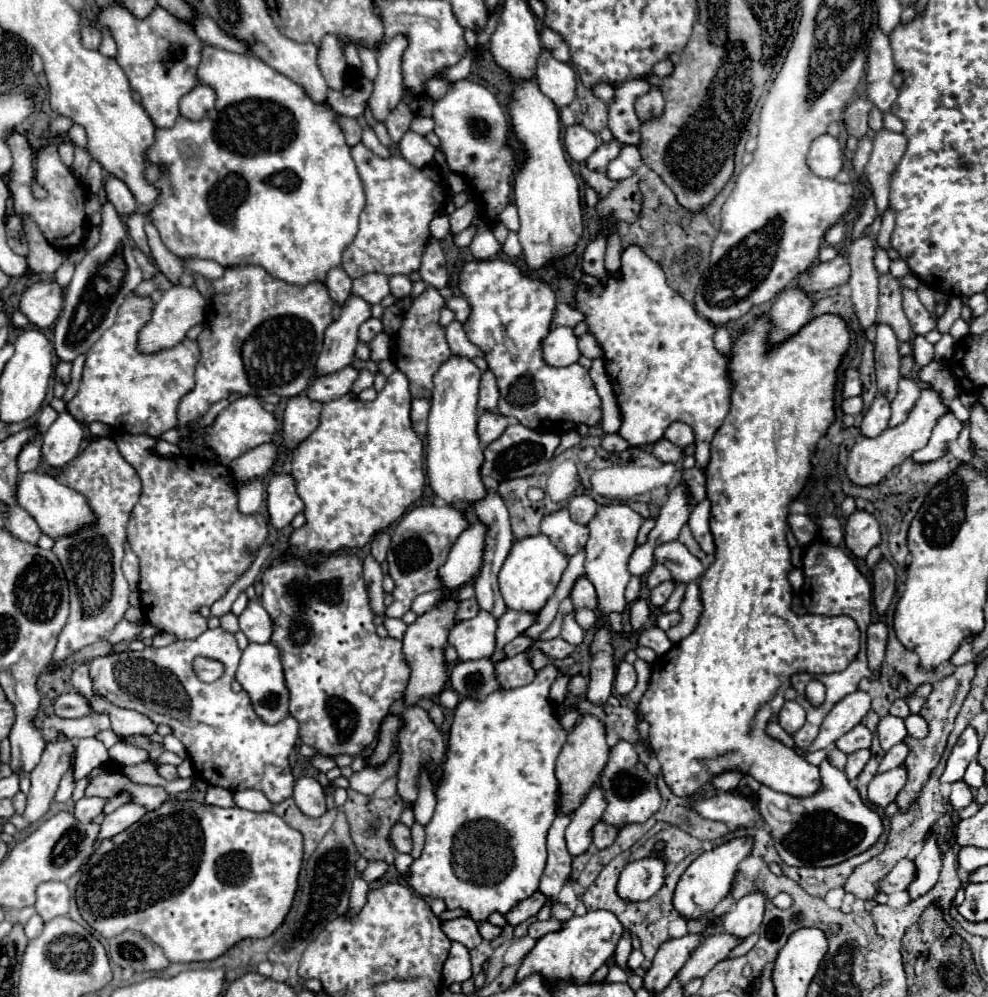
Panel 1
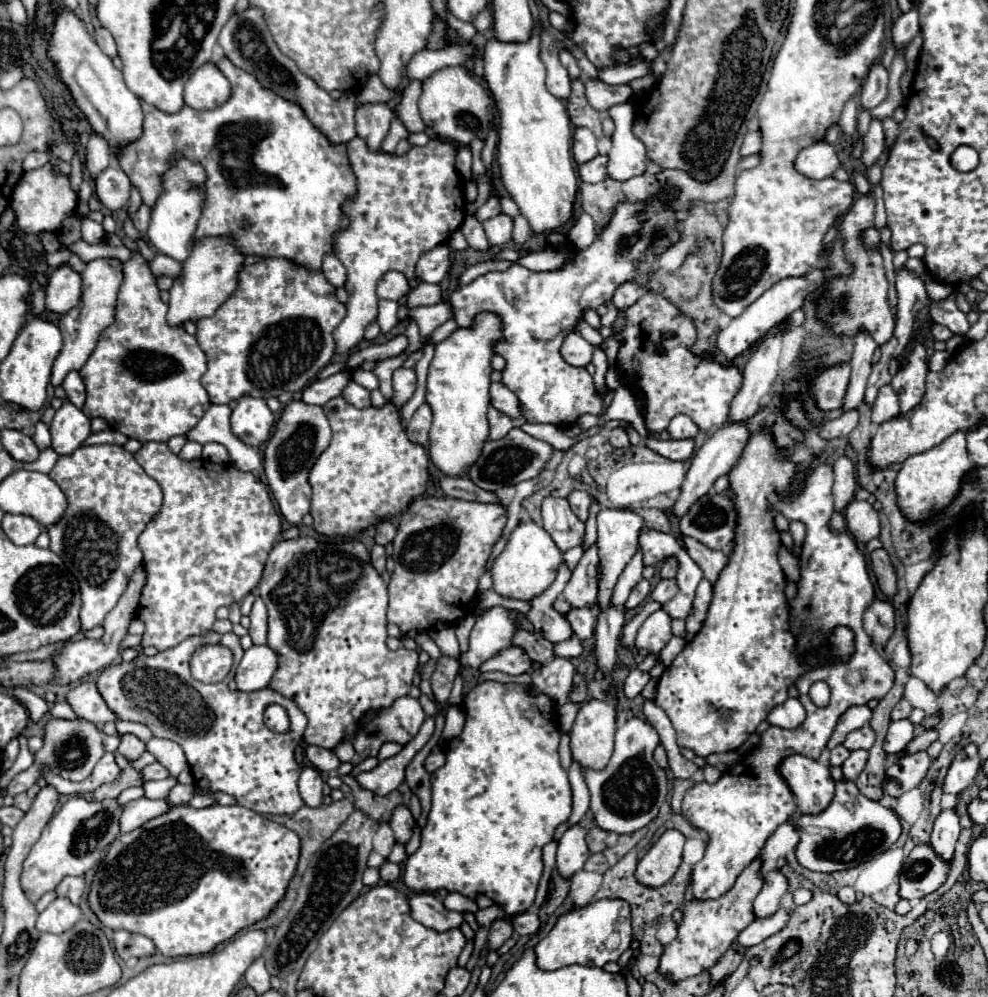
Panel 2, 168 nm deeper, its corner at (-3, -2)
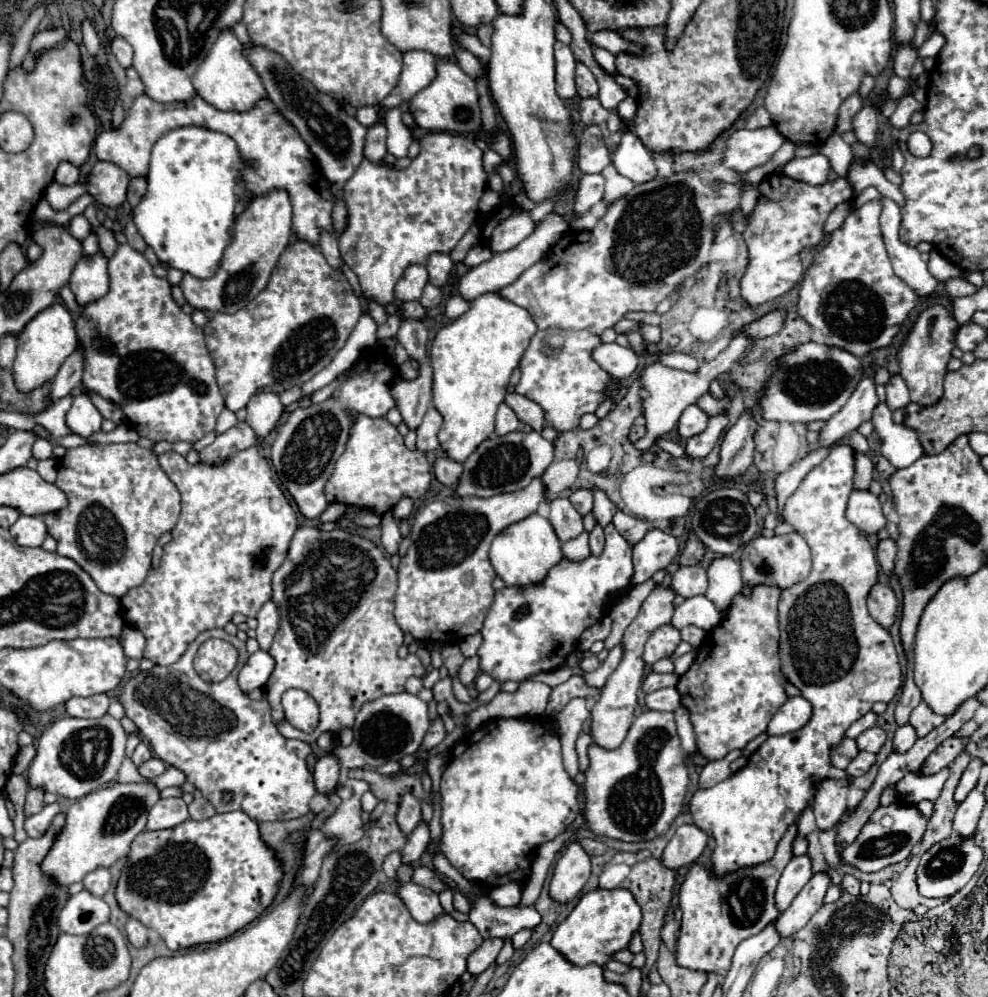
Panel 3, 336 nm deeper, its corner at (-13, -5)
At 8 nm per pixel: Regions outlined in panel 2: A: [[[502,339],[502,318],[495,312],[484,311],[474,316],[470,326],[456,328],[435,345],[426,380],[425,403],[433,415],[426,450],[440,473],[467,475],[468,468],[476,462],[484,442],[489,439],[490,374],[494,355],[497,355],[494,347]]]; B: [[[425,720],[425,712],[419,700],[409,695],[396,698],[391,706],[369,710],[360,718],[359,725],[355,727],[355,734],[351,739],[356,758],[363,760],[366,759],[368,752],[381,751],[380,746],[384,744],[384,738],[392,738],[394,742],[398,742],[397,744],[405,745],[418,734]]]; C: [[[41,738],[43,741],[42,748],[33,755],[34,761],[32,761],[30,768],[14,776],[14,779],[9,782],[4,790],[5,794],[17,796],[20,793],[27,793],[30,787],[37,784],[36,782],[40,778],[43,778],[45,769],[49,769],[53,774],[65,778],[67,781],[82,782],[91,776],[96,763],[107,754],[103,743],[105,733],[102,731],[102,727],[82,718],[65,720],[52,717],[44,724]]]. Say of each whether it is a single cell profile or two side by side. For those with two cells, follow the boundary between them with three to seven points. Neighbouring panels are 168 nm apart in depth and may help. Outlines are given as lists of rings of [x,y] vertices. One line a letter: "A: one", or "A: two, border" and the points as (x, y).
A: one
B: one
C: one

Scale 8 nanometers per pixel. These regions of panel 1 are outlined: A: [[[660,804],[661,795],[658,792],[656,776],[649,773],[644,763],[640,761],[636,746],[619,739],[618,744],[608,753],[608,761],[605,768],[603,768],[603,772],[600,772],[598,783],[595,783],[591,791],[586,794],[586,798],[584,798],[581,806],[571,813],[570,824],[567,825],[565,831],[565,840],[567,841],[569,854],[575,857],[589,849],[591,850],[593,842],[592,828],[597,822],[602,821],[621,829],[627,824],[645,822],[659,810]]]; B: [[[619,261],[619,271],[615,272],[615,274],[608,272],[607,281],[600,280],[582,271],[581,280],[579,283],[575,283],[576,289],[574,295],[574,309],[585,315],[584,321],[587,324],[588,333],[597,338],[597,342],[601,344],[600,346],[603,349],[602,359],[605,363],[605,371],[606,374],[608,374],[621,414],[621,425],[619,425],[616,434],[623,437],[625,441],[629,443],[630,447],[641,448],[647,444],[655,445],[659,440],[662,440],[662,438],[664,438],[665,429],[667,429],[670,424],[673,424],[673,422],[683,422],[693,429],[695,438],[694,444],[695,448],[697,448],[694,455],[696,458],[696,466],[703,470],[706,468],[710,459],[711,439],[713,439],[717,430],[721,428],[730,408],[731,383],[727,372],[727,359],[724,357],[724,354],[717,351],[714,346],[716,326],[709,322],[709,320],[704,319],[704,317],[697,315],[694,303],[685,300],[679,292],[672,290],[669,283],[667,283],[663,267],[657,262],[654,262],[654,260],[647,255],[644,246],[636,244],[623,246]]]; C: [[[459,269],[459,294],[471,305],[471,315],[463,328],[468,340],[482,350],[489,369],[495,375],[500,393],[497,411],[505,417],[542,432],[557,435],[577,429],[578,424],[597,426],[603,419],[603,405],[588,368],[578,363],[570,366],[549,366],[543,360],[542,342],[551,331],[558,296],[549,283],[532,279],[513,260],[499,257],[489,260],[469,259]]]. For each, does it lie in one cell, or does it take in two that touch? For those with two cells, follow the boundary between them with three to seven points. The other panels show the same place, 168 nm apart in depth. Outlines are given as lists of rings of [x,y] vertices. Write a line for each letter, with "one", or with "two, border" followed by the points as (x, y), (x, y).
A: two, border (598, 782), (606, 801), (602, 820)
B: one
C: one

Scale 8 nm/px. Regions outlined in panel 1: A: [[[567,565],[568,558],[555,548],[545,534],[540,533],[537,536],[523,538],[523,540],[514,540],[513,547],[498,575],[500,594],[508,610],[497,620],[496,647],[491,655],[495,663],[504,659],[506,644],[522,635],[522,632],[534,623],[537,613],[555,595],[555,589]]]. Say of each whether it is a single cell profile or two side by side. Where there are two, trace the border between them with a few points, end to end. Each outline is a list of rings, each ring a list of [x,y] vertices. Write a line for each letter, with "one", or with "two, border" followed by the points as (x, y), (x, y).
A: two, border (508, 609), (534, 612), (536, 614)

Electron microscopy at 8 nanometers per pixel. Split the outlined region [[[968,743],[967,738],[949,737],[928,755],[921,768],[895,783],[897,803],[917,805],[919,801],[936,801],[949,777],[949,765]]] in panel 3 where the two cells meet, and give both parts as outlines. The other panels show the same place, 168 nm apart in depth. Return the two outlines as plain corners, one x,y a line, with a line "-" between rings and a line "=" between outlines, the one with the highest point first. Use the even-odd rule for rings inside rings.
949,737
948,740
940,743
933,753
928,755
927,760
917,770
917,773
922,776
929,776
938,773
941,769
949,768
949,765
954,762
954,759
964,749
966,743
968,743
967,738
=
949,768
941,769
938,773
929,776
922,776
917,771
908,773
906,777
895,783
897,787
897,803
915,806
922,800
936,801
948,777

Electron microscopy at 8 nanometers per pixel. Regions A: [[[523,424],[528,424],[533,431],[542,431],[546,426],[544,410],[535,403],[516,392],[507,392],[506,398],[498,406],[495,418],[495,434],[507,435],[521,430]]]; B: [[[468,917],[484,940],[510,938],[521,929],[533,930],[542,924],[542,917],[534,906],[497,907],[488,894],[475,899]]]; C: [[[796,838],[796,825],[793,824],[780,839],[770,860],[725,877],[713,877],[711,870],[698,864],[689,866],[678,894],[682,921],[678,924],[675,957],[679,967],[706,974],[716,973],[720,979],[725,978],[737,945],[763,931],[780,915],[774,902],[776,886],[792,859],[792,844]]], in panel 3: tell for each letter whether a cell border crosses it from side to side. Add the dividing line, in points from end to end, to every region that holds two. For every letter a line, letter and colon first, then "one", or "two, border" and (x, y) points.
A: two, border (503, 401), (514, 413), (522, 424)
B: one
C: one

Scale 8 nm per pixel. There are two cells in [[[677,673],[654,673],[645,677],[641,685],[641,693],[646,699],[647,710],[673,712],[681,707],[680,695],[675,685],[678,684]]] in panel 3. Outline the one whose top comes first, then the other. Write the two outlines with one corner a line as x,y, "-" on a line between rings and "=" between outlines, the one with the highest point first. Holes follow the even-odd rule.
654,673
645,677
641,685
642,695
652,693
657,689
662,689
663,687
675,687
678,684
679,675
677,673
=
663,687
662,689
657,689
643,695
646,699
646,705
644,705
647,710
656,710
662,712
673,712
681,707
680,695
675,687

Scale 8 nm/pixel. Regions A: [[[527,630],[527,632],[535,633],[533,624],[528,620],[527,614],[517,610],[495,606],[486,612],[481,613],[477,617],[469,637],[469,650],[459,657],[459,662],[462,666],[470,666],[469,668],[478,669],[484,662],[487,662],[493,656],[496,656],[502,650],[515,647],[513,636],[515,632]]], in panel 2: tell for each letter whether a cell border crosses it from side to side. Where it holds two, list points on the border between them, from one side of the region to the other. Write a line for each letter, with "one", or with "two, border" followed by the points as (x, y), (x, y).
A: one

